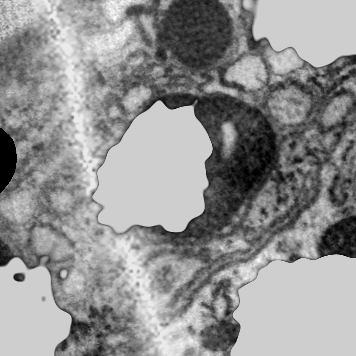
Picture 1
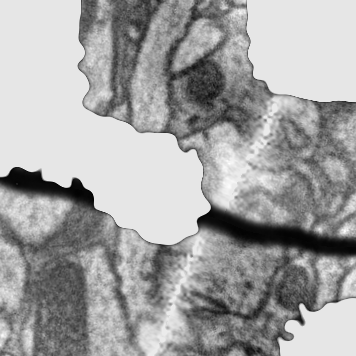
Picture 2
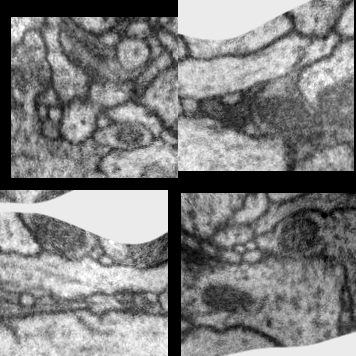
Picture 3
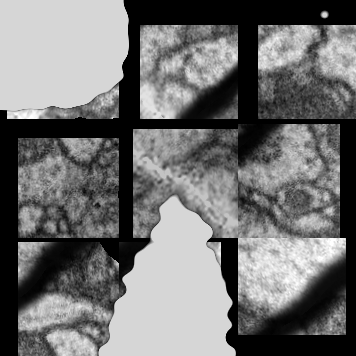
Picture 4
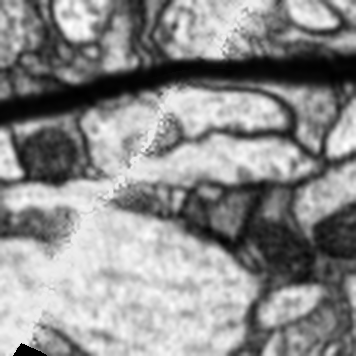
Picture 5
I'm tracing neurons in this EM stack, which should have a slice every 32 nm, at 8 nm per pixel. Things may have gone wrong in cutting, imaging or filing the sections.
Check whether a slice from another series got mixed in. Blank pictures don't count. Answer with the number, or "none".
1

